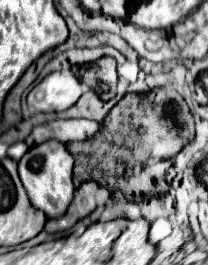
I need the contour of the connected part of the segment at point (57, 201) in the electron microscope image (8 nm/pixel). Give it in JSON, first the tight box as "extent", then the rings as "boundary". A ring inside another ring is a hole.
{"extent":[18,140,74,218],"boundary":[[[46,140],[30,148],[18,162],[20,178],[30,196],[30,202],[34,204],[34,208],[42,210],[48,218],[62,216],[72,202],[72,194],[74,194],[72,168],[74,168],[74,158],[70,156],[70,152],[66,152],[66,146],[58,140]]]}

